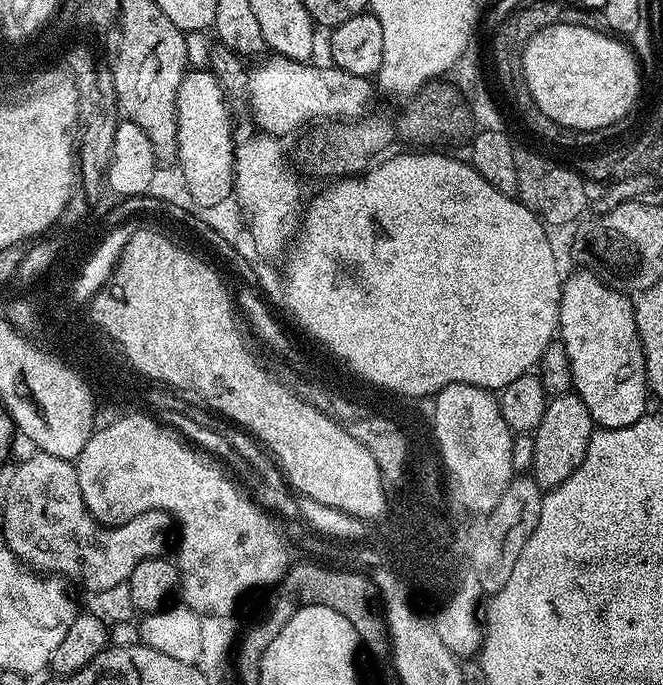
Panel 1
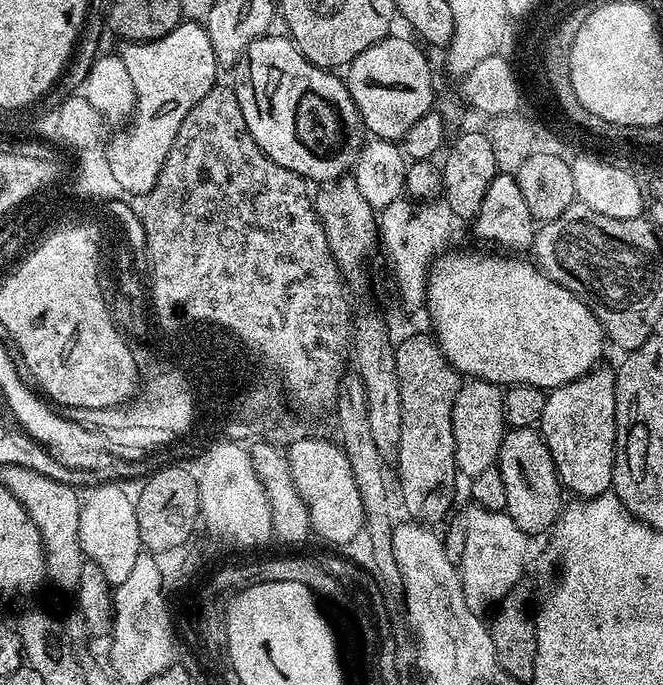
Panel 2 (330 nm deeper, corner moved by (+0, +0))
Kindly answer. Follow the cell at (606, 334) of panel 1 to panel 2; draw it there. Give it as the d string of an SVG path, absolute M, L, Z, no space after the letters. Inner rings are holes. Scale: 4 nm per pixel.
M597 366L574 382L551 389L551 391L548 392L546 407L542 409L542 418L538 425L538 431L540 435L544 437L550 454L554 458L554 466L560 475L561 485L563 485L567 491L569 488L569 490L573 492L571 495L576 498L601 496L603 492L609 491L612 487L612 467L616 465L616 374L611 367L609 369L604 367L605 366Z

